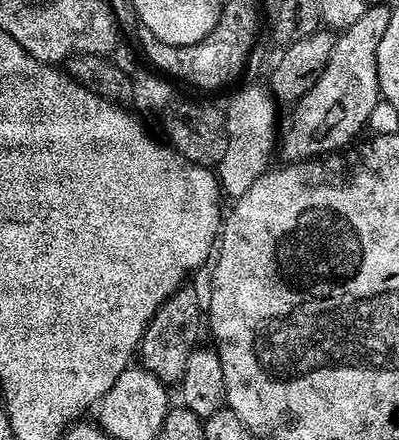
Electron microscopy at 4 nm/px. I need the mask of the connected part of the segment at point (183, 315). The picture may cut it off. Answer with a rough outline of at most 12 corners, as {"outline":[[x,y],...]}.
{"outline":[[190,287],[152,315],[140,365],[181,382],[204,313]]}

